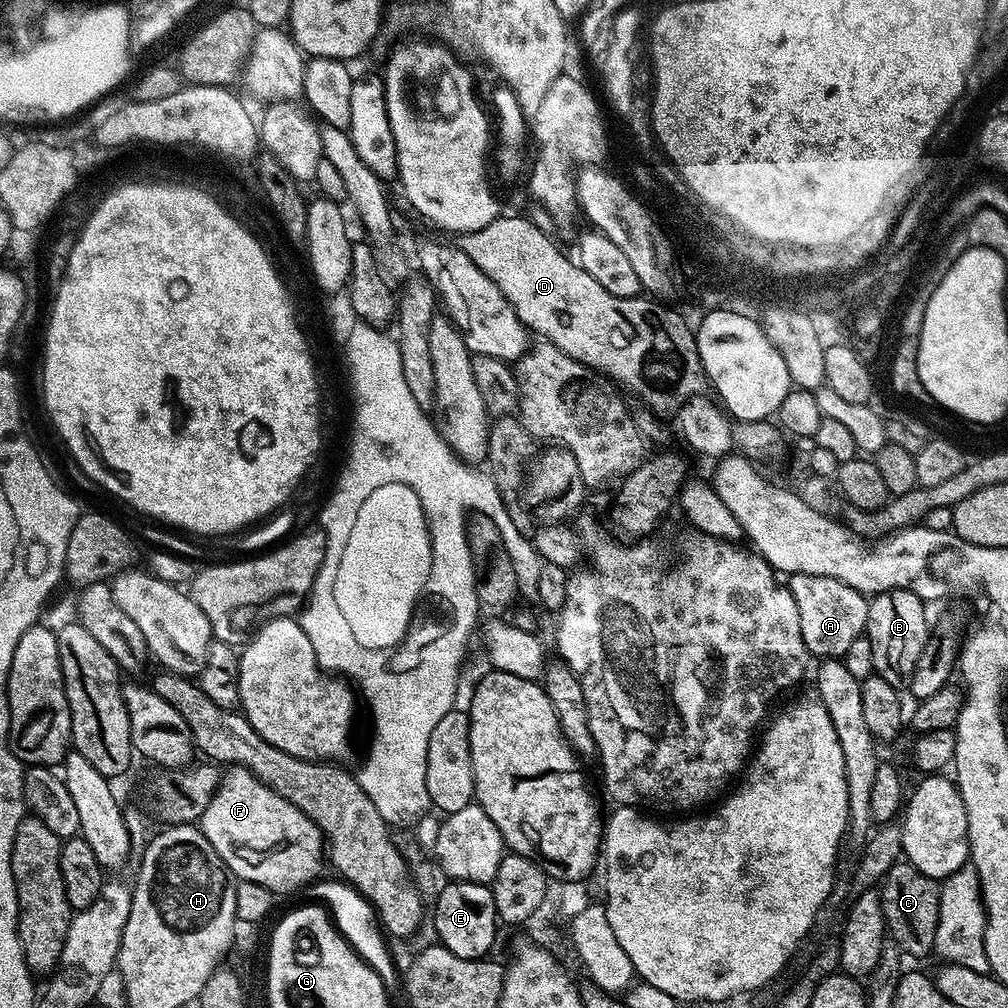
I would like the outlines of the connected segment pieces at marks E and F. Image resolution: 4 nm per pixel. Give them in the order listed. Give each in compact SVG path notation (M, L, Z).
M454 880L445 883L445 888L436 896L436 909L432 912L432 924L436 927L435 939L444 945L450 954L467 960L483 960L489 955L496 940L498 917L494 906L494 894L486 884Z
M228 766L223 769L220 784L200 816L198 827L204 837L218 850L218 858L237 881L249 880L266 886L273 894L288 892L291 888L303 889L313 883L326 868L326 836L321 825L298 806L294 805L271 783L265 783L250 768Z

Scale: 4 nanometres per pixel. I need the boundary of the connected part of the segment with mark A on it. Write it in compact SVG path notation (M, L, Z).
M793 572L787 577L786 586L798 606L802 622L802 636L809 653L816 658L842 658L854 638L865 635L868 626L868 600L838 578L819 576L806 572Z

